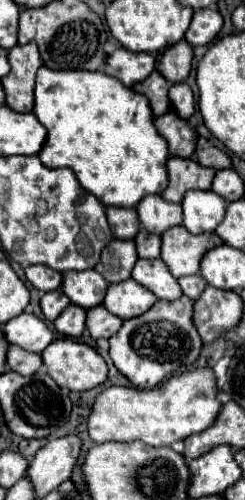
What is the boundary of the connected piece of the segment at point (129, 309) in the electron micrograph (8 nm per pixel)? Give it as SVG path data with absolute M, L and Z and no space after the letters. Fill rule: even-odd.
M130 277L122 283L108 285L104 307L120 319L132 319L146 313L156 301L158 299L152 293L148 293L148 289L144 289Z

